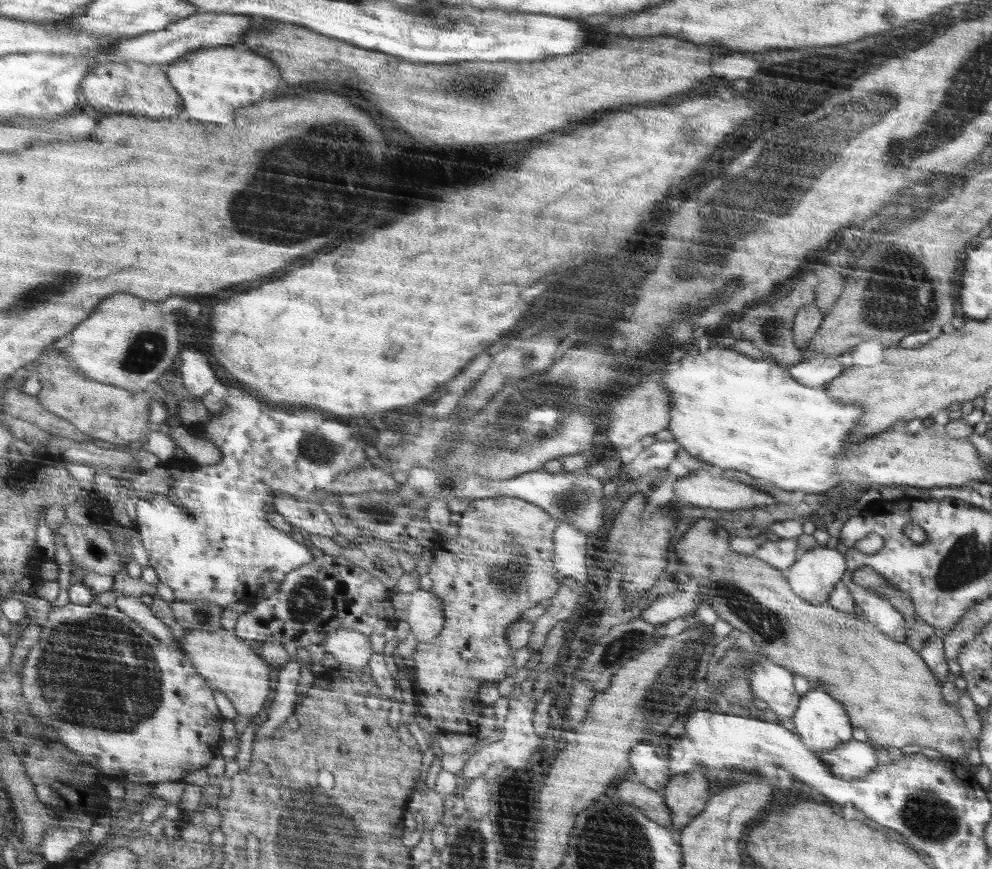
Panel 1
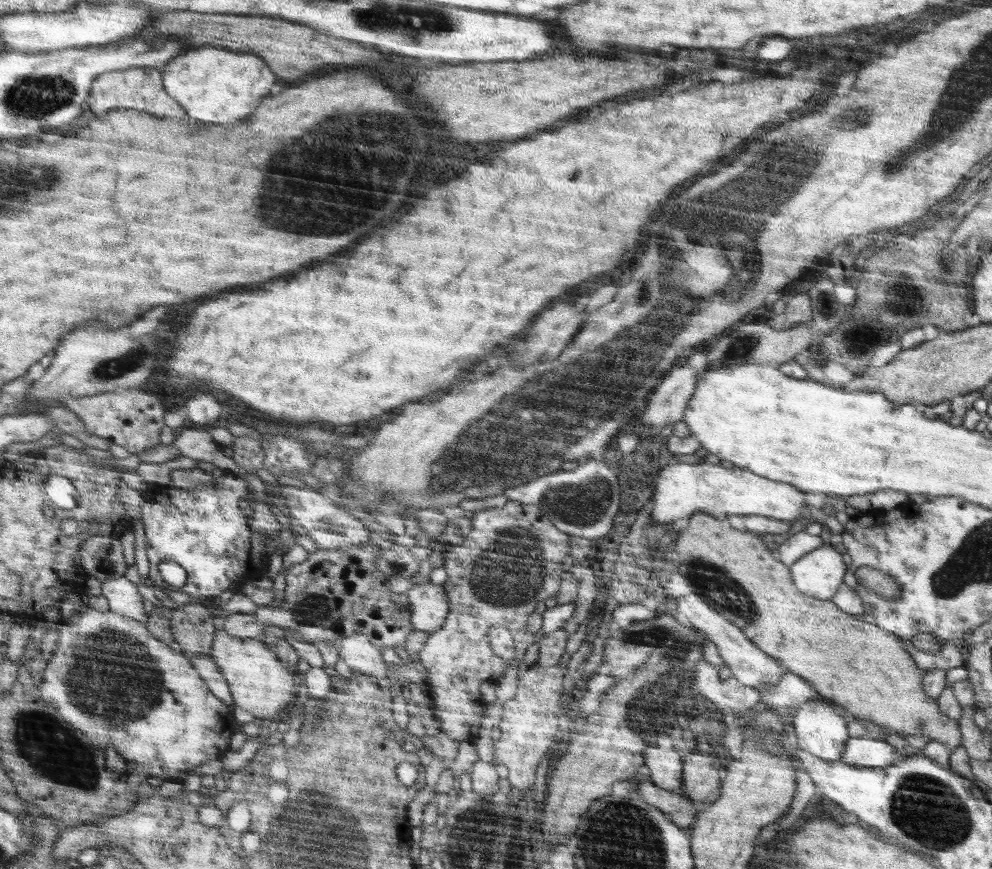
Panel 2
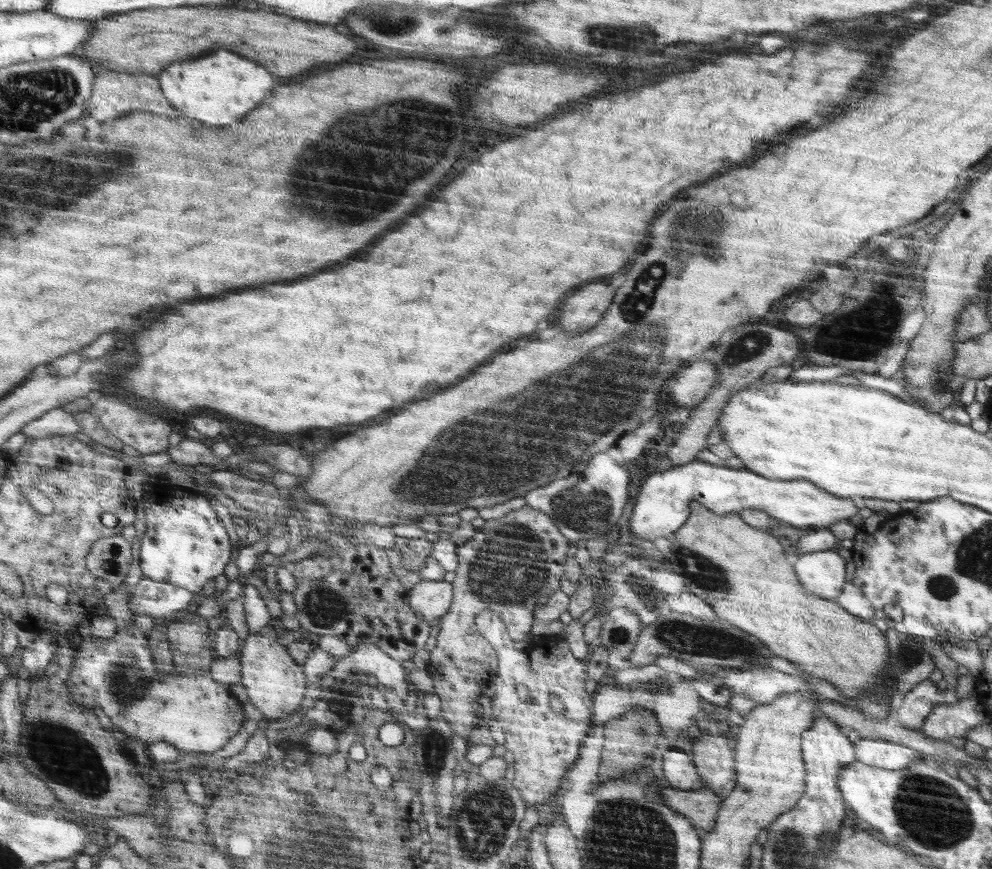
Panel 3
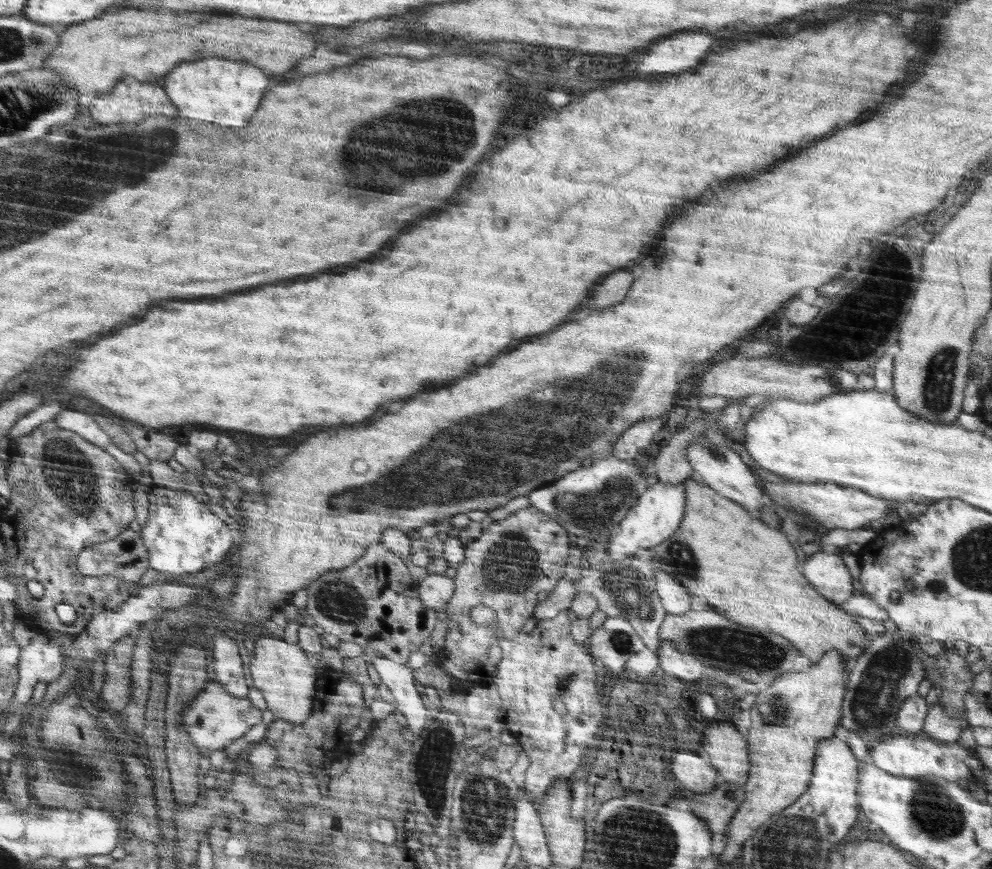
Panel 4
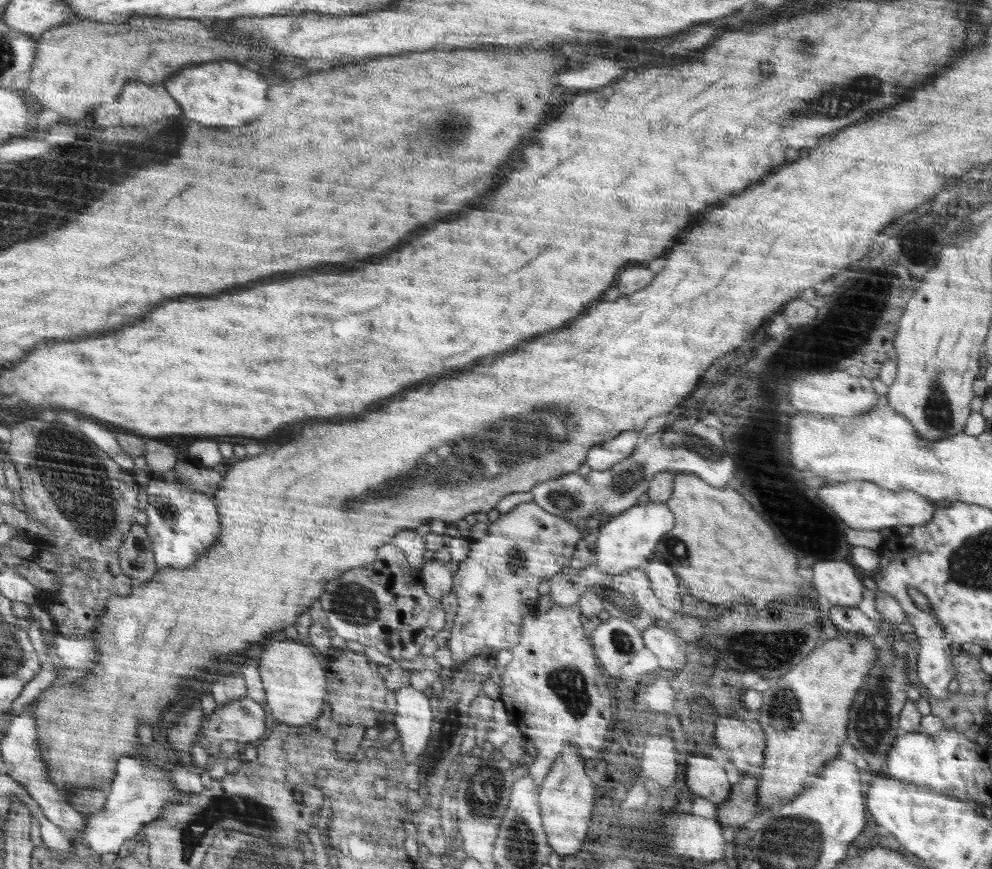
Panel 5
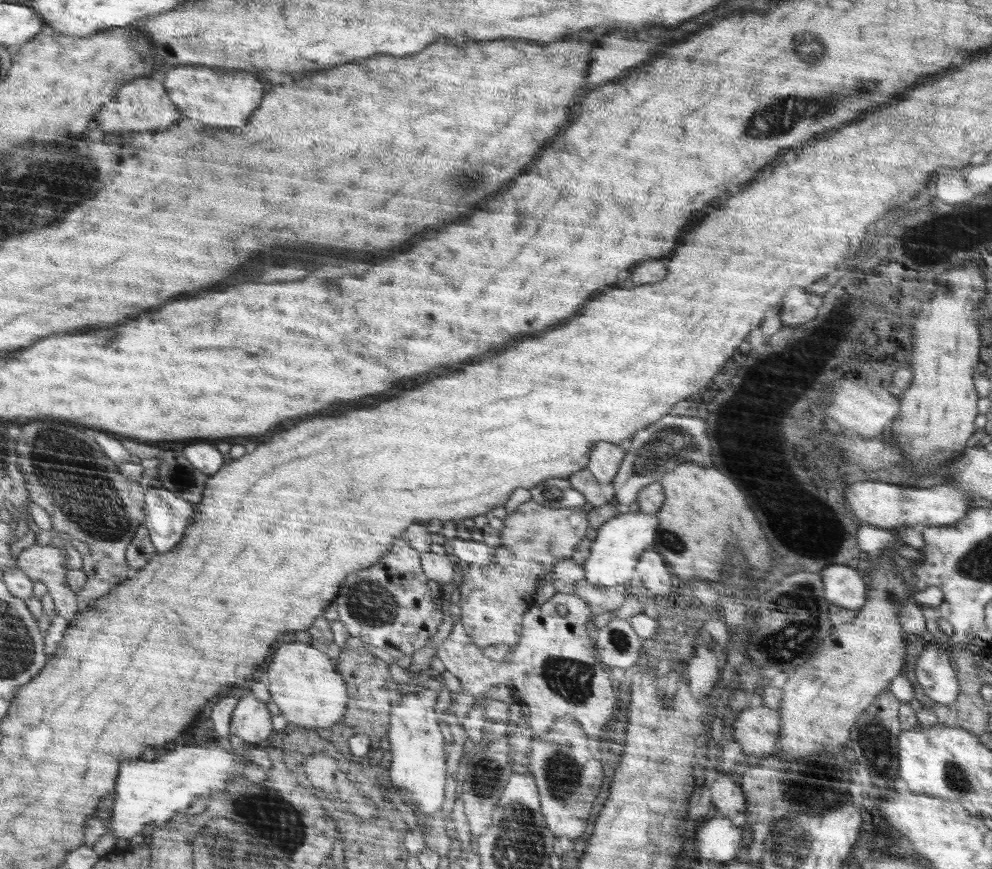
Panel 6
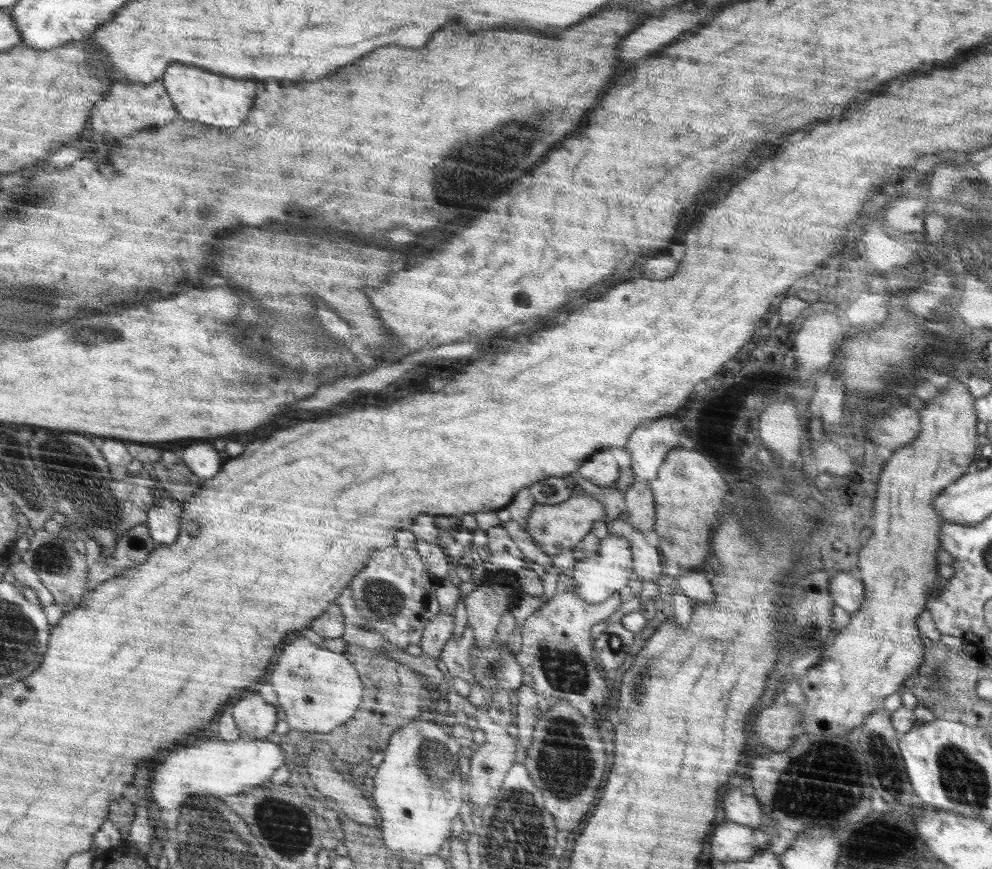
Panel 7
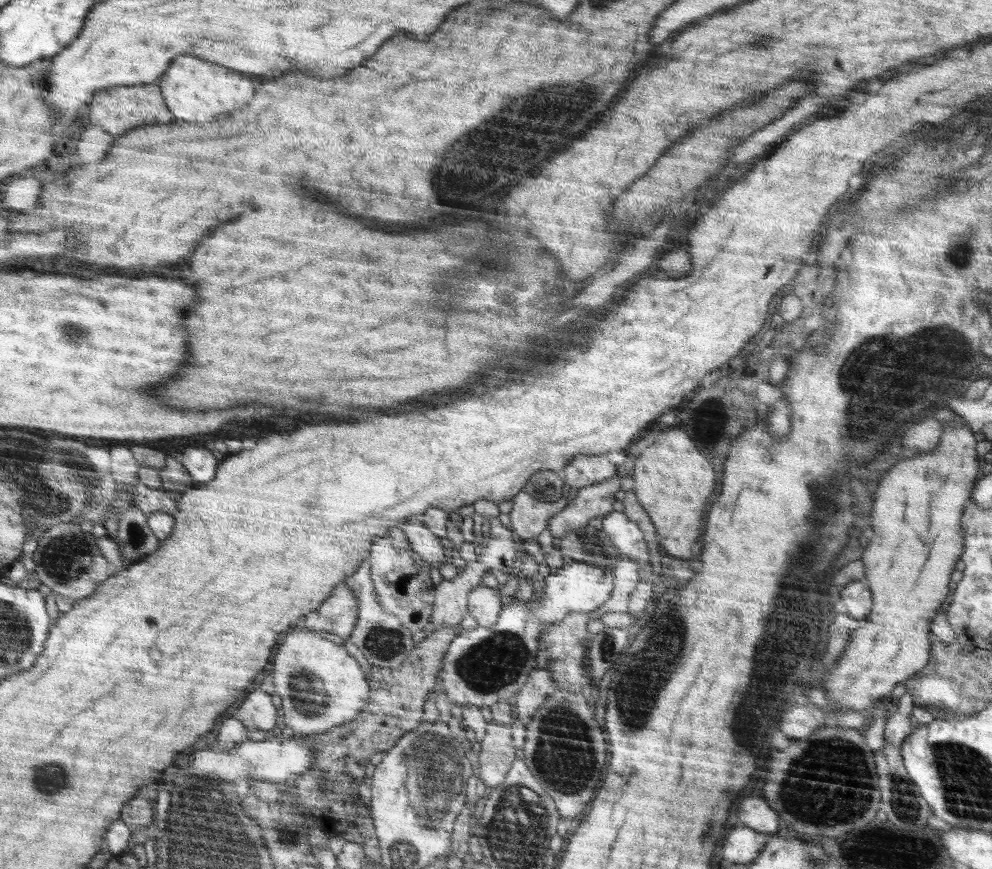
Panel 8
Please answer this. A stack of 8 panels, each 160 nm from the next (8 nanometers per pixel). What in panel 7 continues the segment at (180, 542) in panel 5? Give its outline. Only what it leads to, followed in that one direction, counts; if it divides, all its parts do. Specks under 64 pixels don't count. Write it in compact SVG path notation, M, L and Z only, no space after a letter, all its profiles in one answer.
M156 483L155 505L148 510L148 520L144 523L158 546L172 545L182 532L182 504L170 497L164 497L163 490Z

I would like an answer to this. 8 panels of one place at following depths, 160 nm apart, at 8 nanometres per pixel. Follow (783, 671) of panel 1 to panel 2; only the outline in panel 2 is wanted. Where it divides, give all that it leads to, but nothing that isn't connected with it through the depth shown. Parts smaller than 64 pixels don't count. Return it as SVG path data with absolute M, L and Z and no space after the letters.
M690 589L690 594L675 597L677 600L677 610L674 618L684 626L690 626L700 630L702 634L716 644L720 658L724 660L730 669L732 678L735 678L745 687L757 688L763 682L777 682L783 675L779 661L774 657L768 656L760 650L738 627L728 622L720 613L717 613L711 606L708 606L694 589Z

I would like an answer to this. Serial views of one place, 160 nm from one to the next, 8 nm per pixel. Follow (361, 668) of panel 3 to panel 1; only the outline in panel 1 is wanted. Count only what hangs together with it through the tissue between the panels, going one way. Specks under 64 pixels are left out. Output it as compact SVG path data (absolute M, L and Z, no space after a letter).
M346 627L331 632L321 645L327 653L333 654L339 663L354 669L368 665L373 653L368 635Z

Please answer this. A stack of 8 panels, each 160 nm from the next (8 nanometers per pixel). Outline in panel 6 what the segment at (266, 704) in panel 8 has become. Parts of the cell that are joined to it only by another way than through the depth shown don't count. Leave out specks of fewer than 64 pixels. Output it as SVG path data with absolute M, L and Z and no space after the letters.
M249 691L244 692L233 710L229 734L239 736L247 745L258 745L272 732L270 718L264 701Z

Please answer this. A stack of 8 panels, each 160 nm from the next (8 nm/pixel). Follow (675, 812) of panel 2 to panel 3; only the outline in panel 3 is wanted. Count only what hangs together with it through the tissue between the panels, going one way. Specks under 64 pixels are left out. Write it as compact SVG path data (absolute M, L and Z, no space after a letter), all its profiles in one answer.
M668 787L664 792L663 804L686 815L701 832L710 832L716 828L718 812L724 802L723 796L709 789L696 791L677 790Z

